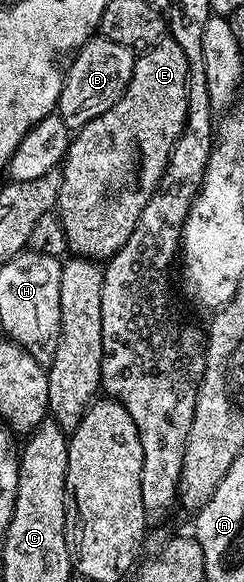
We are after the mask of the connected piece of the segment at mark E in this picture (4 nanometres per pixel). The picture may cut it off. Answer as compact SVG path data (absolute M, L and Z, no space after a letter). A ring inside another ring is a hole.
M168 36L154 46L136 55L133 75L121 99L103 116L82 126L72 135L65 161L60 167L61 187L57 193L55 213L61 219L63 232L74 255L94 260L108 260L131 236L137 227L147 200L157 193L161 177L169 163L171 152L179 140L187 120L187 92L189 91L189 61L183 56L183 48Z

